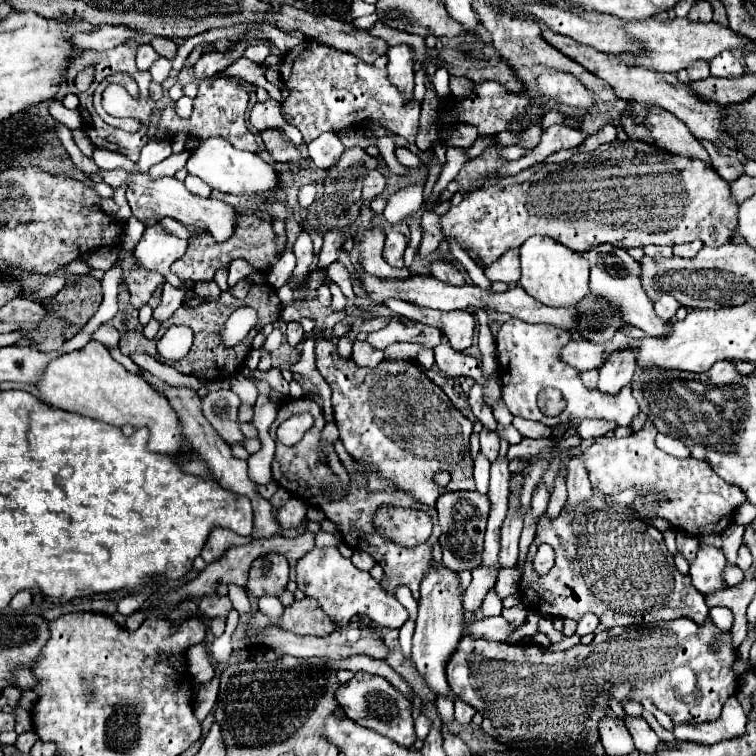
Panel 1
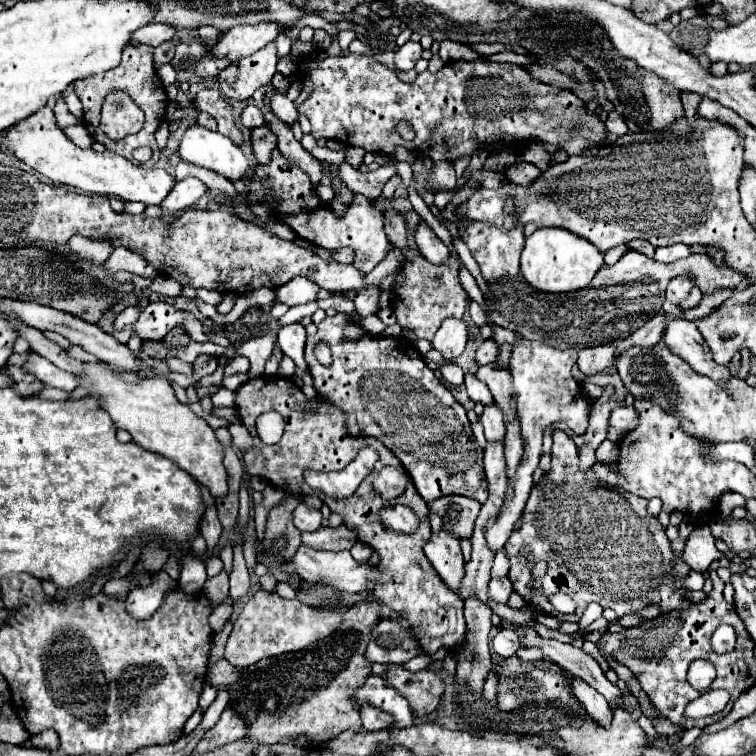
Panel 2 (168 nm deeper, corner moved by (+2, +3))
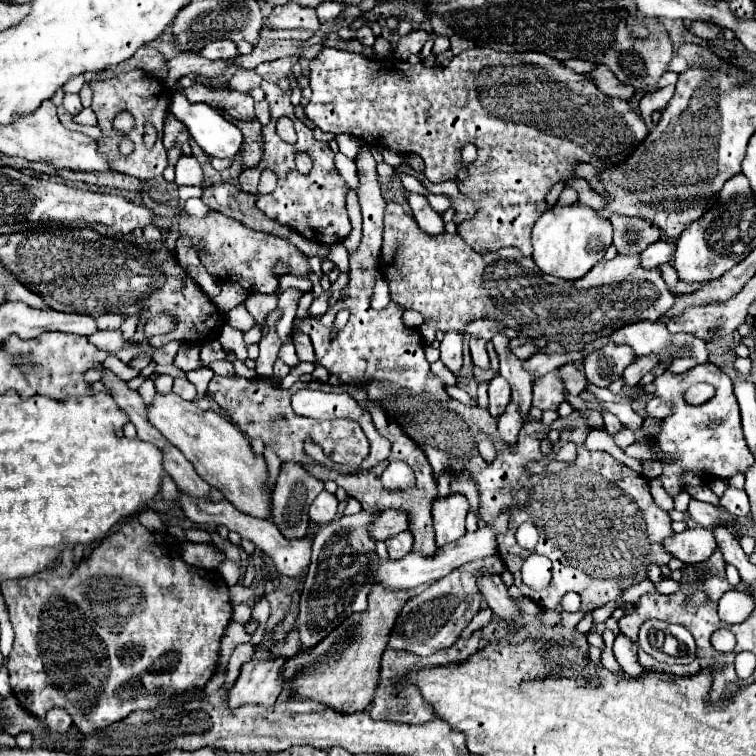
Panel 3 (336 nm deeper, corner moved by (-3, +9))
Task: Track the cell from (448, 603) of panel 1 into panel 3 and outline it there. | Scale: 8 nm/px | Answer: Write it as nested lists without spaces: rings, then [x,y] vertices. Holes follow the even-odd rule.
[[[450,495],[434,501],[432,519],[438,547],[448,545],[450,541],[458,541],[466,533],[464,527],[466,515],[468,515],[468,501],[464,495]]]

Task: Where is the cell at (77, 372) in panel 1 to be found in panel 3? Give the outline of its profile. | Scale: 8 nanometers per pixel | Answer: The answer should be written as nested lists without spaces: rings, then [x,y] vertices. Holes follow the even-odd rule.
[[[156,391],[154,403],[146,407],[146,417],[152,427],[156,427],[174,447],[184,453],[184,457],[188,457],[188,461],[192,461],[192,465],[196,465],[200,477],[204,477],[204,481],[208,481],[214,489],[222,491],[236,509],[260,519],[270,517],[270,497],[264,493],[264,457],[256,457],[252,453],[250,441],[230,419],[214,411],[202,411],[174,391]]]

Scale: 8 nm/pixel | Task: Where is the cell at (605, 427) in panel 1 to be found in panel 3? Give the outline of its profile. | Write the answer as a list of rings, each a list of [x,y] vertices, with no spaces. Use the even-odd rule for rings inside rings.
[[[650,399],[648,405],[644,407],[644,413],[646,417],[654,417],[654,419],[664,419],[668,413],[670,413],[670,405],[664,403],[662,399]]]

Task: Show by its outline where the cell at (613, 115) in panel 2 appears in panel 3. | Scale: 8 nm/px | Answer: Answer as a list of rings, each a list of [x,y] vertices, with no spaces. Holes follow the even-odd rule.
[[[668,85],[668,87],[662,87],[662,89],[658,89],[658,91],[642,97],[640,111],[644,115],[644,122],[649,130],[652,125],[652,111],[664,111],[666,105],[668,105],[668,101],[670,101],[670,97],[672,97],[672,93],[674,93],[674,85]]]

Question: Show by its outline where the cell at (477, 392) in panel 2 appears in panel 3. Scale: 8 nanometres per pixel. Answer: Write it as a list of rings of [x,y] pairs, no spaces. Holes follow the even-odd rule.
[[[470,339],[470,353],[472,353],[472,363],[474,367],[480,369],[490,369],[490,359],[488,359],[488,351],[486,351],[486,341],[484,339]]]

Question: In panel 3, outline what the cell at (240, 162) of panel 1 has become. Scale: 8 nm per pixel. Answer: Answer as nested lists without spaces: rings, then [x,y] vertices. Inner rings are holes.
[[[172,93],[170,111],[180,119],[192,139],[208,157],[236,157],[242,149],[242,133],[206,103],[190,103],[180,93]]]

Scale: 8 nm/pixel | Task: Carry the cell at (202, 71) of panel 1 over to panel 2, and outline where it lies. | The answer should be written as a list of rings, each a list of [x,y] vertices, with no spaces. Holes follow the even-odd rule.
[[[259,23],[259,25],[243,25],[233,27],[223,35],[219,45],[213,49],[215,57],[227,59],[227,61],[239,61],[243,57],[249,57],[251,53],[259,51],[267,43],[275,41],[281,33],[283,25],[279,23]]]

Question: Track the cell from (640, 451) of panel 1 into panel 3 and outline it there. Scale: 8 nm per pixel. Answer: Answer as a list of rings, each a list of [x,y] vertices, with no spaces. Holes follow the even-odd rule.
[[[712,363],[696,365],[694,369],[688,369],[686,373],[680,375],[674,375],[672,371],[664,371],[660,377],[652,381],[652,389],[654,389],[652,395],[672,405],[672,413],[662,419],[662,431],[656,437],[656,443],[664,455],[664,459],[660,461],[662,475],[658,479],[662,481],[662,487],[670,497],[676,497],[686,489],[682,481],[684,473],[694,473],[700,479],[714,479],[714,477],[730,479],[736,473],[746,473],[754,465],[754,457],[742,435],[740,411],[732,391],[732,381],[716,365]],[[700,381],[714,385],[716,395],[706,405],[692,407],[684,403],[682,393],[690,383],[700,383]]]

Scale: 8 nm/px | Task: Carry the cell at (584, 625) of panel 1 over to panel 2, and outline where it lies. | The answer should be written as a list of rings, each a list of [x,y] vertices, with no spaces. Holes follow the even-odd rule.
[[[595,603],[595,605],[589,605],[587,609],[585,609],[585,613],[583,613],[583,617],[581,617],[581,621],[579,621],[579,627],[581,629],[587,629],[595,619],[599,619],[603,615],[603,609]]]

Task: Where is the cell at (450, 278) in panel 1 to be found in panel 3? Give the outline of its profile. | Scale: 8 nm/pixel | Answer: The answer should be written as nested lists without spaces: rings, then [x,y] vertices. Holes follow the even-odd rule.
[[[406,191],[406,199],[410,203],[410,209],[414,213],[414,219],[416,219],[418,227],[424,229],[424,233],[428,233],[432,237],[444,233],[444,221],[442,221],[442,217],[430,207],[430,203],[428,203],[428,199],[424,195],[408,193]]]

